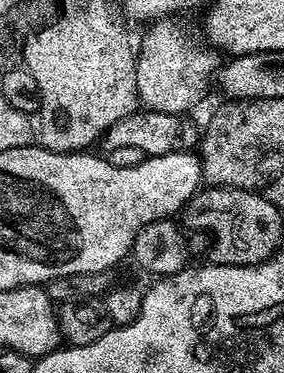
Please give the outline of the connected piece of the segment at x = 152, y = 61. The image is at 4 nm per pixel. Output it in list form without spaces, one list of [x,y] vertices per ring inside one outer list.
[[[171,16],[151,21],[145,27],[142,46],[140,42],[136,50],[136,88],[139,103],[146,110],[189,115],[190,109],[205,96],[210,82],[212,86],[220,54],[178,21],[182,20]]]

